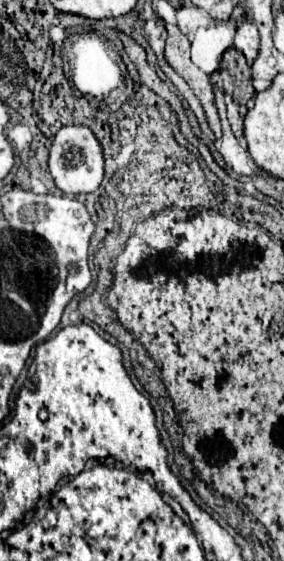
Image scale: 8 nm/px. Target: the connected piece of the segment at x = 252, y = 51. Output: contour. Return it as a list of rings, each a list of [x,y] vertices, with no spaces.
[[[244,22],[242,26],[238,26],[236,30],[236,38],[234,38],[234,46],[246,56],[248,62],[258,58],[258,50],[260,50],[260,34],[258,28],[250,22]]]

